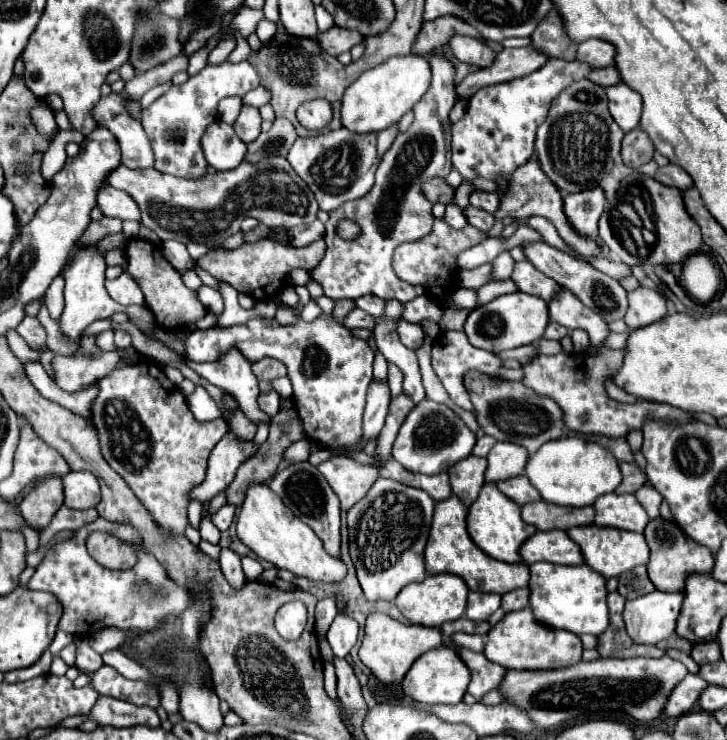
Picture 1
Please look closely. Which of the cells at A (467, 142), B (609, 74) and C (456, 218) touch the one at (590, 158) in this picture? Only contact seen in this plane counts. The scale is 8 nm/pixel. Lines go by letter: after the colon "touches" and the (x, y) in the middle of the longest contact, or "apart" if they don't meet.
A: touches (549, 108)
B: touches (595, 83)
C: apart

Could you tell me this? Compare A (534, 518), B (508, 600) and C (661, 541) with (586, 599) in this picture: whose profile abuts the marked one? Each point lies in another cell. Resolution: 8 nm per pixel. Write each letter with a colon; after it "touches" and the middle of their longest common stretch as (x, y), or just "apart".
A: apart
B: touches (529, 595)
C: apart

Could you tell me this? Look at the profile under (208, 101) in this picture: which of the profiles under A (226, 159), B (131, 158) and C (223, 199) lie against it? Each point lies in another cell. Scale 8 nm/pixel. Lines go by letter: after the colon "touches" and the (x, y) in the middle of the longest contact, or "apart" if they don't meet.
A: touches (200, 143)
B: touches (150, 142)
C: touches (178, 176)

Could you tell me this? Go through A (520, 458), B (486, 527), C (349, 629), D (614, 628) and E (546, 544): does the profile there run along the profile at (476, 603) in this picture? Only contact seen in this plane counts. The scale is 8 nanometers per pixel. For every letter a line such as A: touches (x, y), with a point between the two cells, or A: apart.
A: apart
B: apart
C: apart
D: apart
E: apart

